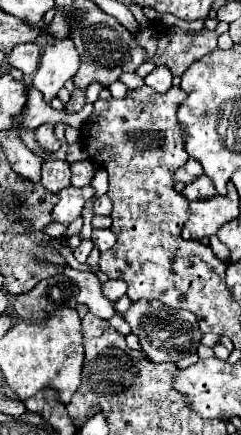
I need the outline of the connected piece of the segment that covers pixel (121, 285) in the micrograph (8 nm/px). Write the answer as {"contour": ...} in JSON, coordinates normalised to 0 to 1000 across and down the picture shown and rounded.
{"contour":[[[440,646],[432,655],[423,655],[423,669],[432,669],[432,678],[456,687],[456,692],[490,692],[515,674],[523,674],[523,651],[515,646]]]}

